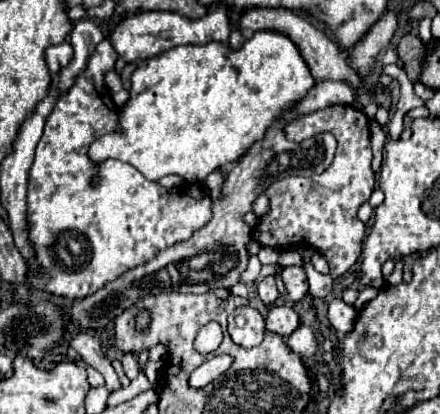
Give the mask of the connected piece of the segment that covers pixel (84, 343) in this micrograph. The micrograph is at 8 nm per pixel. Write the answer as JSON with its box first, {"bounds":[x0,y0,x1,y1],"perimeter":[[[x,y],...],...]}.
{"bounds":[70,332,122,392],"perimeter":[[[78,332],[76,336],[72,336],[70,346],[82,356],[82,360],[84,360],[88,366],[96,368],[96,370],[104,376],[106,388],[108,388],[110,392],[122,388],[122,384],[120,384],[120,380],[118,380],[118,374],[116,374],[116,370],[112,368],[110,358],[108,358],[108,356],[104,354],[104,350],[102,350],[100,340],[96,340],[96,338],[94,338],[92,334],[88,334],[88,332]]]}

